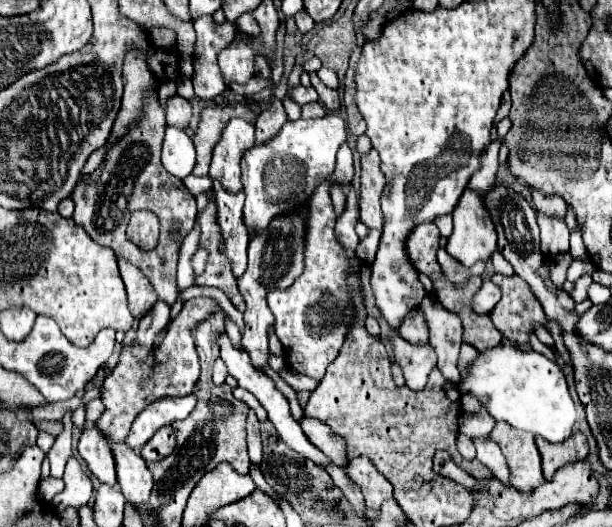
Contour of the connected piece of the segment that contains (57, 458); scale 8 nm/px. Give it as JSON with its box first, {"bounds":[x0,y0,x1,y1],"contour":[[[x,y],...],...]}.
{"bounds":[48,413,72,477],"contour":[[[66,413],[66,417],[62,419],[62,423],[64,423],[64,431],[56,437],[56,443],[54,443],[54,447],[50,449],[50,453],[48,453],[48,461],[50,461],[50,475],[52,477],[62,477],[62,473],[64,473],[64,465],[66,465],[66,459],[72,455],[72,447],[70,447],[70,443],[72,443],[72,421],[70,421],[70,413]]]}

